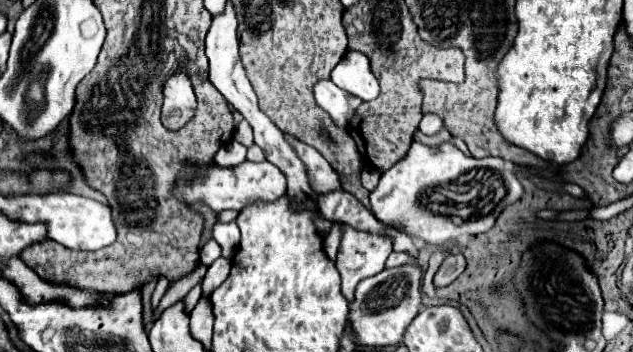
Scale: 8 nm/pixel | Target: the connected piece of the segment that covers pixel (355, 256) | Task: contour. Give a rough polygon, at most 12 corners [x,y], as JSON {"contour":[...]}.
{"contour":[[343,221],[337,253],[341,291],[377,275],[393,251],[387,235]]}

